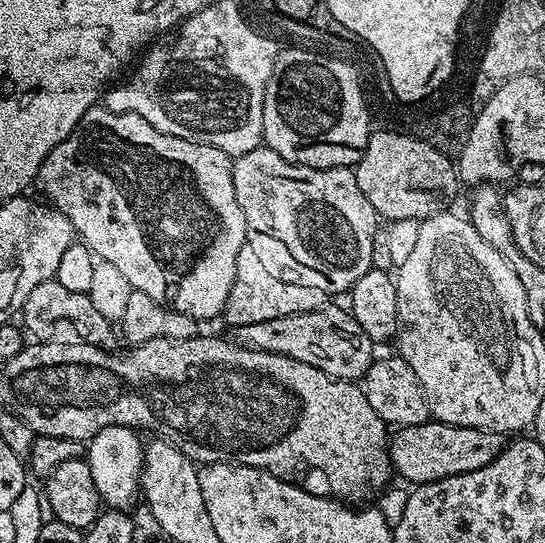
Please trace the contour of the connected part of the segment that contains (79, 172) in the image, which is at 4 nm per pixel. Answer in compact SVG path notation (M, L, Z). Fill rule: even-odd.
M96 104L85 112L85 116L81 116L79 123L73 128L73 132L69 136L65 136L65 140L61 140L61 144L57 144L57 148L53 148L53 152L49 152L49 156L45 156L45 160L39 169L38 185L43 185L43 190L47 193L46 201L54 206L67 217L69 224L74 228L76 235L81 239L84 246L90 248L92 255L96 259L109 261L129 280L132 290L140 290L145 292L145 296L153 296L153 300L157 300L163 306L167 306L170 310L176 310L182 314L188 314L190 318L196 320L204 320L203 318L218 319L223 313L229 292L233 288L233 276L237 272L237 256L241 252L241 248L247 245L247 225L245 224L245 216L241 212L241 204L237 204L237 192L233 188L233 158L232 155L221 152L221 148L213 148L209 144L197 144L189 140L181 140L169 136L165 132L161 132L157 128L153 128L153 124L149 124L149 120L145 120L136 114L118 114L112 110L108 110L106 105Z

